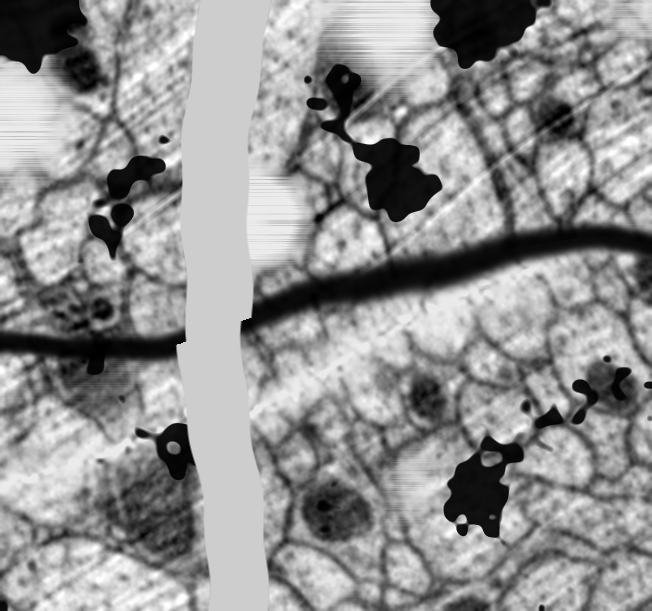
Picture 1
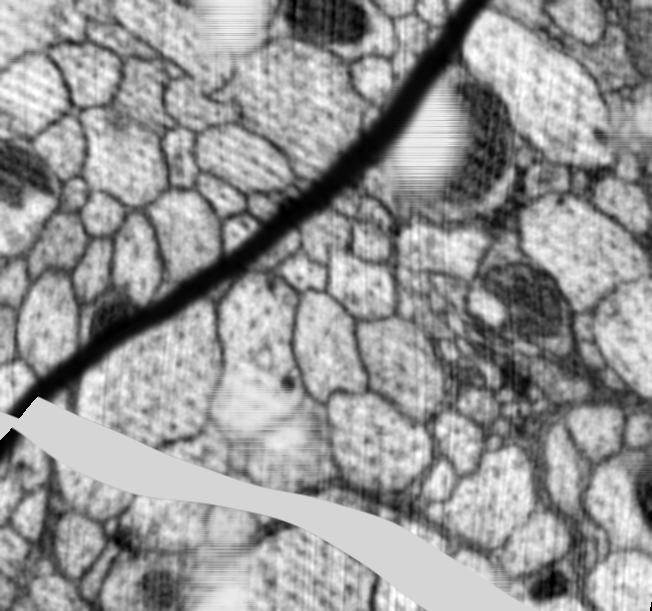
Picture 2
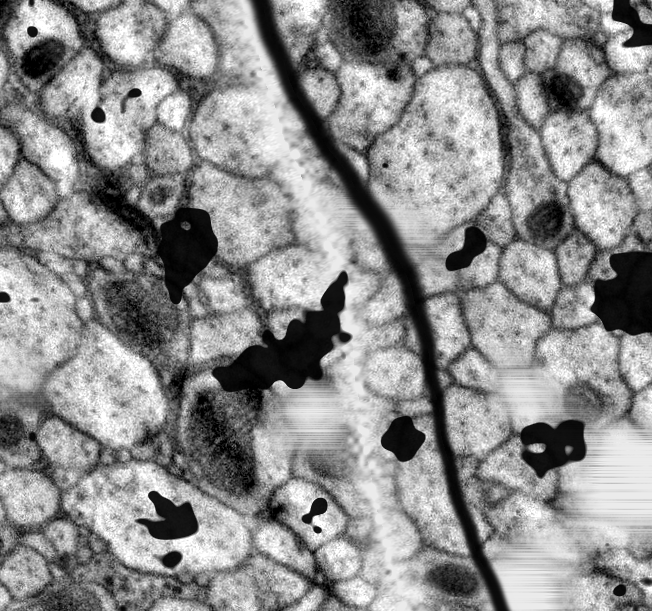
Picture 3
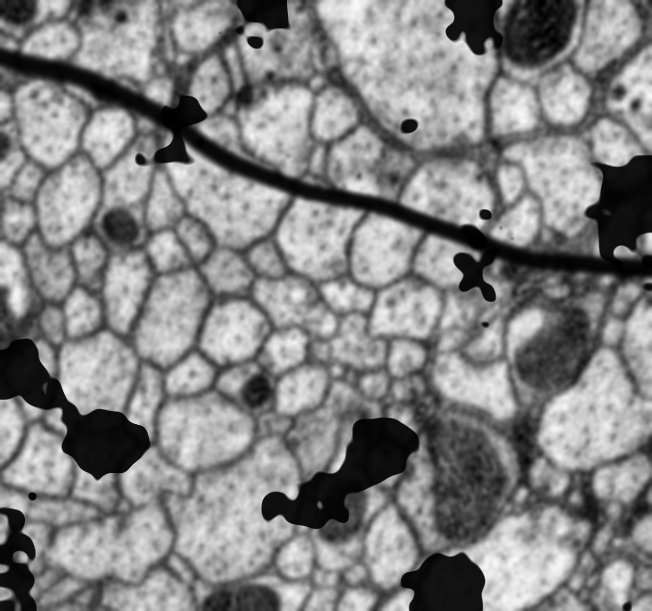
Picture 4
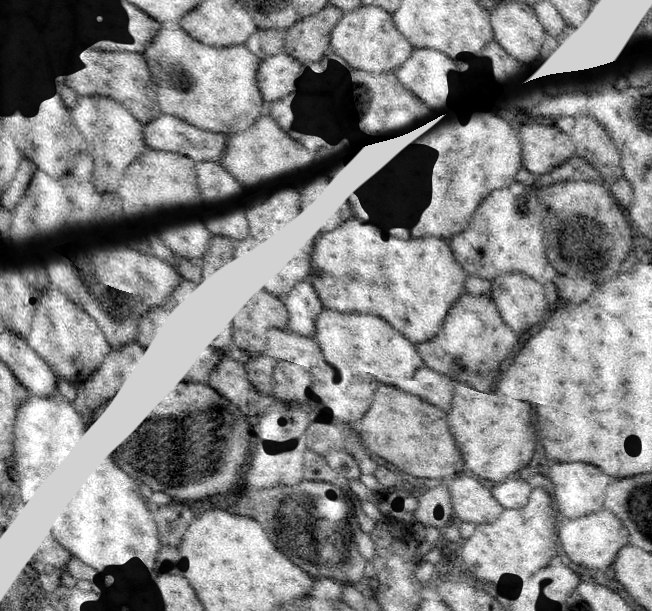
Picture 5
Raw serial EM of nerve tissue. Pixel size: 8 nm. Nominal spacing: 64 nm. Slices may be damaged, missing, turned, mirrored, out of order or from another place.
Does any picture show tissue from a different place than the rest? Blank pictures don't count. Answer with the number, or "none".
none

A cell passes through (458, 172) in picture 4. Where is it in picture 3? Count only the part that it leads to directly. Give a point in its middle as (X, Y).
(250, 129)

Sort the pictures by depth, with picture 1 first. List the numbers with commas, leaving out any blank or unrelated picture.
1, 3, 5, 2, 4

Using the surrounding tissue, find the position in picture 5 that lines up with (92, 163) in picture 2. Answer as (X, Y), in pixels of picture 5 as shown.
(227, 58)

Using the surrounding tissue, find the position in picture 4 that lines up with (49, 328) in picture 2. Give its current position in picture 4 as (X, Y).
(67, 203)

